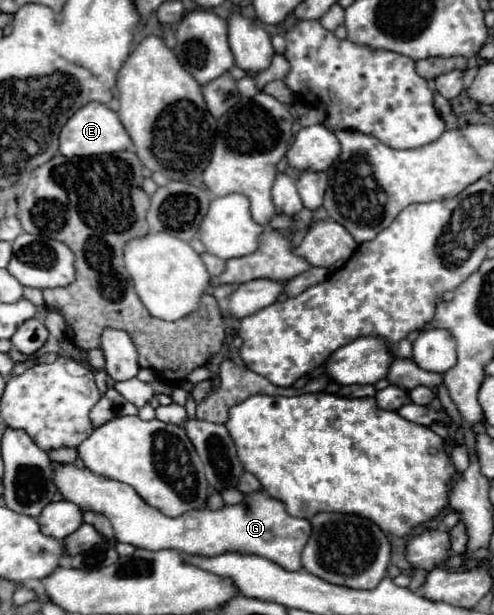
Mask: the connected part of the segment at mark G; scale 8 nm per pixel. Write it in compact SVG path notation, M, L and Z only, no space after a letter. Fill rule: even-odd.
M53 463L53 481L63 499L77 503L81 511L95 511L105 515L113 525L115 539L139 549L175 549L187 555L219 555L225 551L241 551L261 555L287 571L299 571L301 551L311 535L311 525L307 519L291 517L281 501L267 497L265 493L245 495L245 501L239 505L225 505L217 511L189 511L171 519L149 507L133 487L109 477L101 477L87 467L77 467L73 463Z

